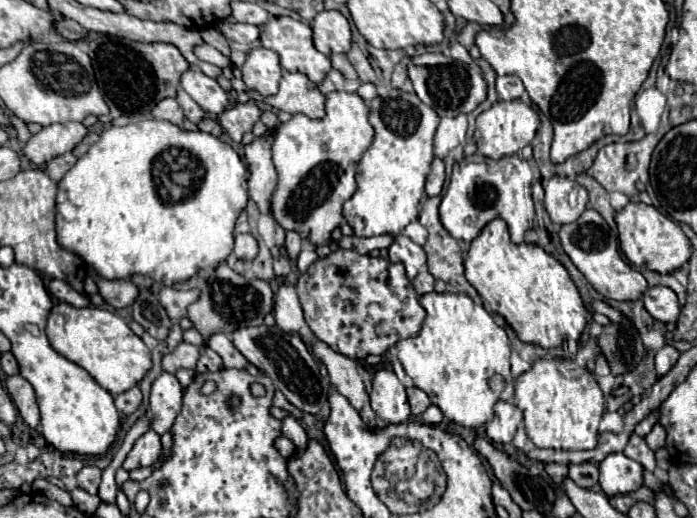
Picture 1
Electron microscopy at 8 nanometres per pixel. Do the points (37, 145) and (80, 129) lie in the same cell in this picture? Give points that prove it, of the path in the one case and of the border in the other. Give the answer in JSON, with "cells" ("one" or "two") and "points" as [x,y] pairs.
{"cells":"one","points":[[58,146]]}

